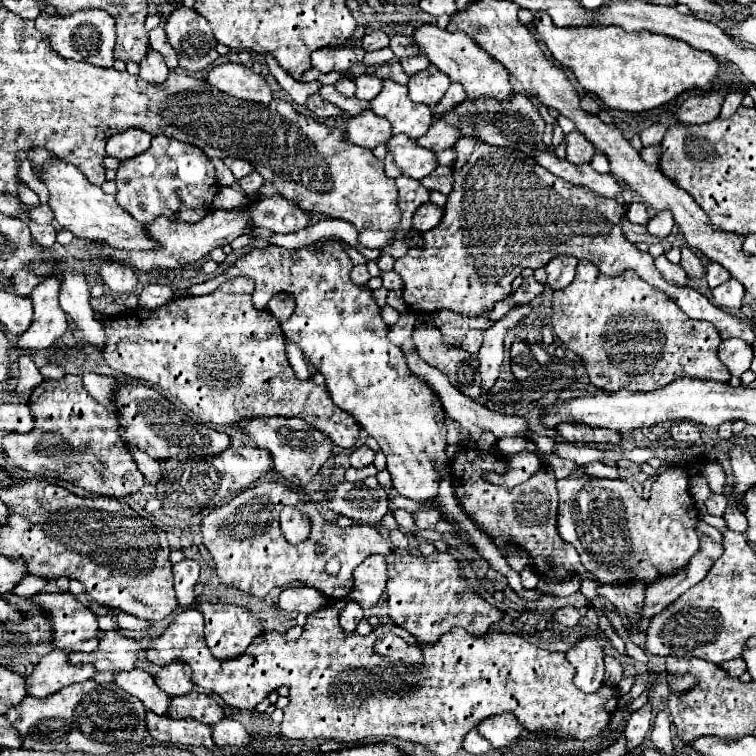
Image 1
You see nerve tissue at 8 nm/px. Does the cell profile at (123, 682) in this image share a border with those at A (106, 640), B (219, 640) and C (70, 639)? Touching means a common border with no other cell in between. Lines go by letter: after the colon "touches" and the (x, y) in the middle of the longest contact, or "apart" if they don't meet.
A: touches (124, 670)
B: apart
C: apart

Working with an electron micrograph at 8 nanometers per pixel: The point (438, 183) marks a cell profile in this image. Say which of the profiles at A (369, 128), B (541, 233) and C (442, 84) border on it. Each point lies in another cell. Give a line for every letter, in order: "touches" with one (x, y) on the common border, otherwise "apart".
A: apart
B: touches (453, 180)
C: apart

